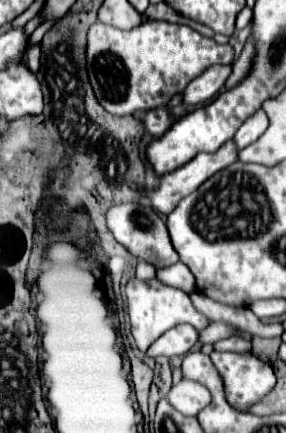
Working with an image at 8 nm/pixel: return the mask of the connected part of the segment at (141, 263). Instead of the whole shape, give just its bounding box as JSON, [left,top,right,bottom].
[135,260,156,280]

